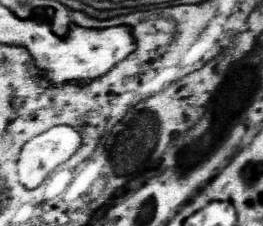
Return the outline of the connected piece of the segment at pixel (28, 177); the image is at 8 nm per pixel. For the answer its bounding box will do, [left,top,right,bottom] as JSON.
[18,134,82,188]

